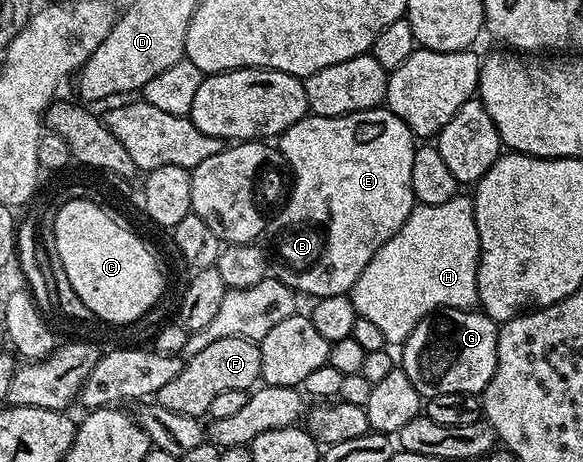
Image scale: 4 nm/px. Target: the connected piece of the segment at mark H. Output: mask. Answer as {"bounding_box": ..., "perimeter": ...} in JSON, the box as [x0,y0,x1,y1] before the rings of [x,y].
{"bounding_box":[351,196,479,344],"perimeter":[[[458,196],[447,200],[447,204],[431,204],[430,206],[414,205],[407,216],[403,228],[371,256],[371,264],[363,268],[359,280],[355,280],[351,291],[353,307],[358,318],[372,320],[380,328],[386,343],[404,344],[407,336],[428,314],[442,308],[451,310],[467,310],[478,305],[477,273],[479,272],[479,228],[475,228],[475,212],[473,199],[469,196]]]}

